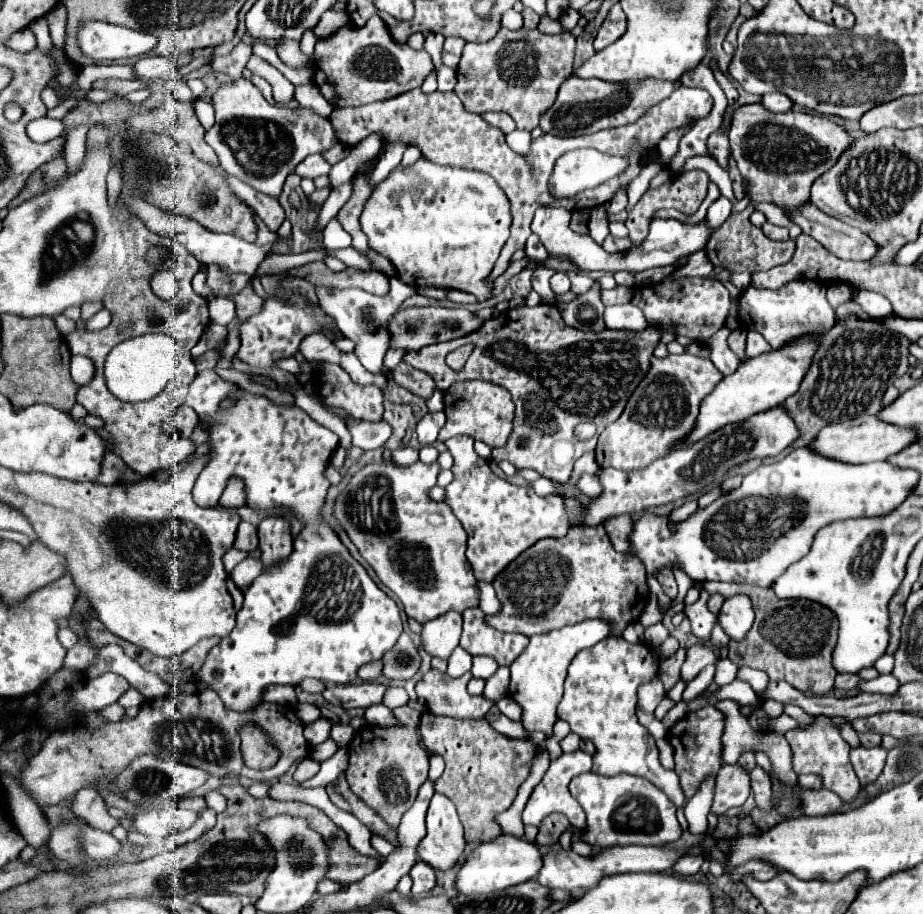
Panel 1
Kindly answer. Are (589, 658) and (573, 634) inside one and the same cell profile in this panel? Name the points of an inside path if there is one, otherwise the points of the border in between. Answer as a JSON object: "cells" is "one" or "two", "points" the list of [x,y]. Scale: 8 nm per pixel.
{"cells":"two","points":[[559,718],[557,716],[557,708],[564,696],[564,685],[570,663],[580,651],[593,647],[596,643],[607,639],[609,636]]}

